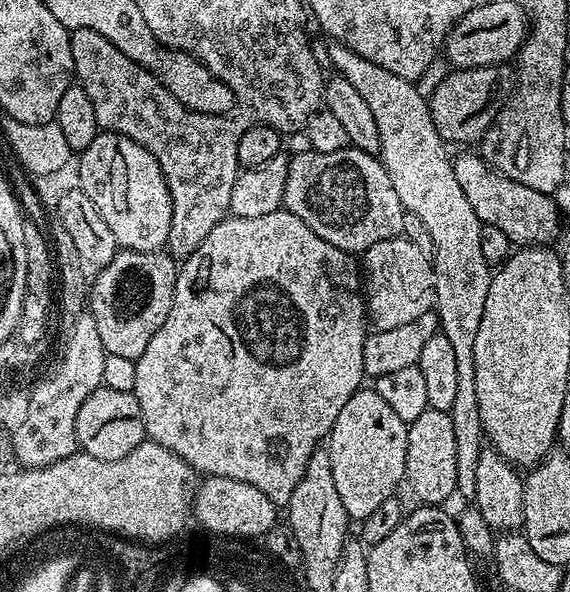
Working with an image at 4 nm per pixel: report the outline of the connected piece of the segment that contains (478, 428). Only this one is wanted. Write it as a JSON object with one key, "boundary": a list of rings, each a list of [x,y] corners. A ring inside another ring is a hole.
{"boundary":[[[336,42],[328,46],[329,60],[333,63],[332,71],[347,78],[347,82],[355,86],[359,98],[363,98],[363,102],[371,106],[371,114],[375,118],[381,143],[379,159],[387,170],[387,178],[391,178],[391,186],[395,186],[395,194],[399,194],[399,202],[406,212],[415,214],[415,218],[423,221],[423,226],[427,226],[427,234],[433,243],[431,259],[434,270],[437,323],[440,335],[445,336],[447,342],[451,342],[457,364],[457,393],[455,403],[448,413],[451,426],[455,426],[456,495],[462,496],[465,502],[469,502],[475,494],[475,470],[479,467],[479,454],[486,443],[483,422],[479,418],[479,397],[475,395],[475,337],[479,334],[479,322],[483,322],[483,306],[487,302],[487,290],[491,279],[491,266],[487,258],[483,258],[479,239],[482,223],[475,210],[471,210],[471,205],[468,204],[458,180],[455,179],[453,160],[448,152],[450,149],[435,130],[433,111],[429,109],[428,99],[424,95],[421,97],[418,85],[414,81],[399,78],[399,74],[391,74],[391,70],[383,70],[383,66],[375,66],[375,62],[367,62],[367,58],[355,54],[347,46]]]}

